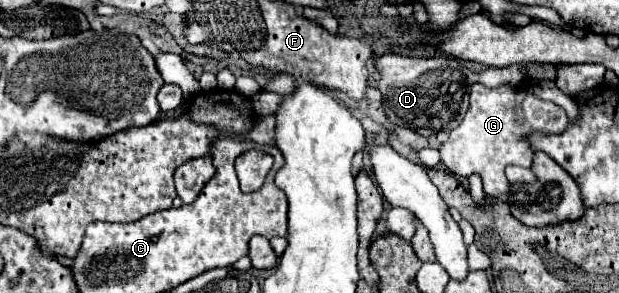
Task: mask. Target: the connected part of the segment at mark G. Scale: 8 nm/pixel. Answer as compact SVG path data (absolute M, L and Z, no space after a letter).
M473 84L471 88L471 104L463 118L463 122L451 132L449 140L443 142L439 148L441 154L441 168L449 174L455 174L459 180L469 178L471 174L481 176L483 190L489 200L503 200L511 184L507 182L503 170L509 164L531 168L533 162L533 148L527 138L533 132L541 134L563 134L569 126L567 114L561 106L537 98L533 92L523 90L523 120L517 120L517 94L523 86L501 84L497 88L487 88L483 84Z

